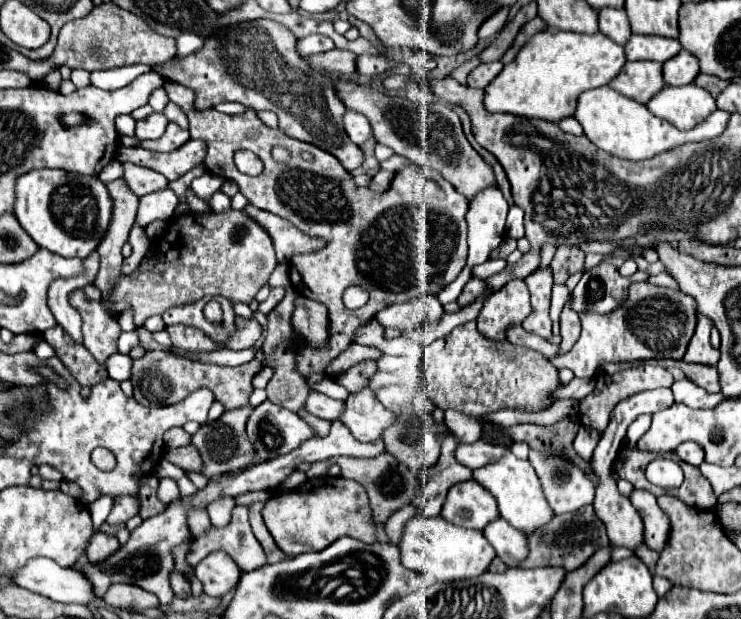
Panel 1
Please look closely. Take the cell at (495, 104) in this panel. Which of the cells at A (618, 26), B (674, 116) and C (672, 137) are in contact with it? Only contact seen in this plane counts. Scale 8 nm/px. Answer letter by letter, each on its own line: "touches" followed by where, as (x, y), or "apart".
A: touches (611, 39)
B: apart
C: touches (582, 93)

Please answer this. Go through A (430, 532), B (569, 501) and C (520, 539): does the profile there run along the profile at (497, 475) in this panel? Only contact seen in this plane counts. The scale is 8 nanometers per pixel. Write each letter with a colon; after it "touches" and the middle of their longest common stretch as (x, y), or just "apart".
A: apart
B: touches (541, 486)
C: touches (513, 527)

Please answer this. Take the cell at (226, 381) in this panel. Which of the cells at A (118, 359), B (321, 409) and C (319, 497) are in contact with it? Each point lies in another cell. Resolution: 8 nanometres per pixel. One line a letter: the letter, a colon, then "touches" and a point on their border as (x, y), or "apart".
A: touches (131, 369)
B: apart
C: apart

